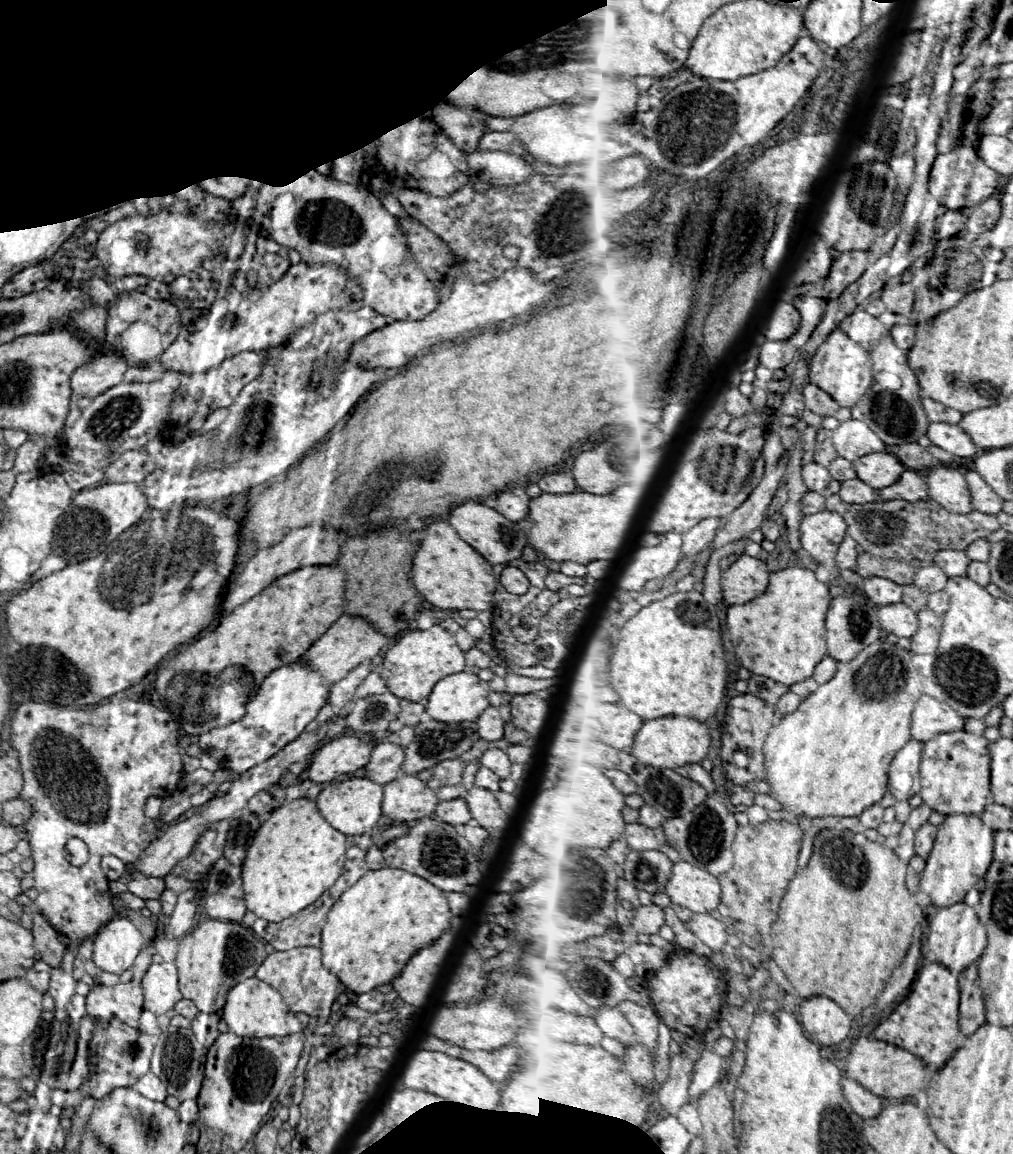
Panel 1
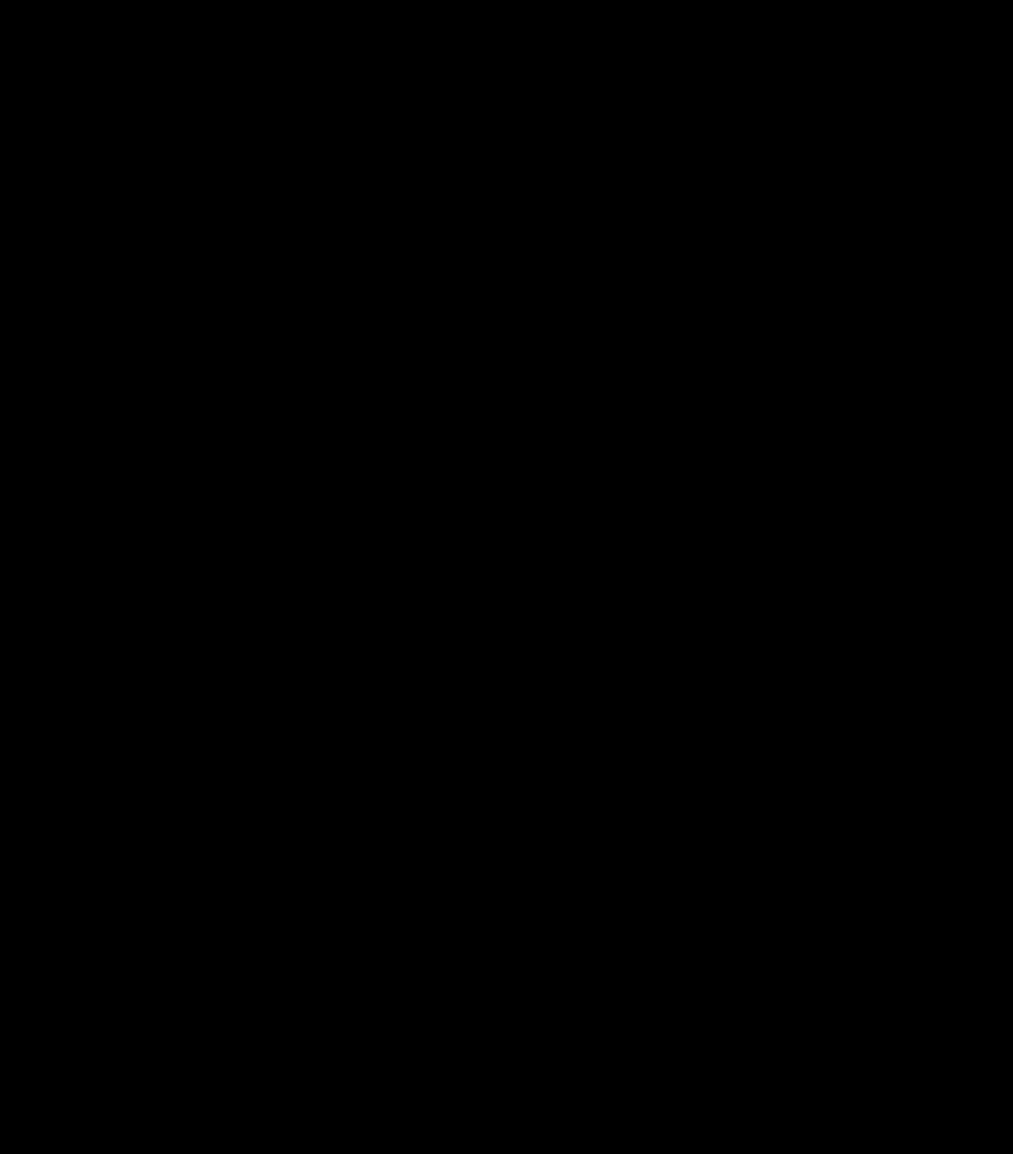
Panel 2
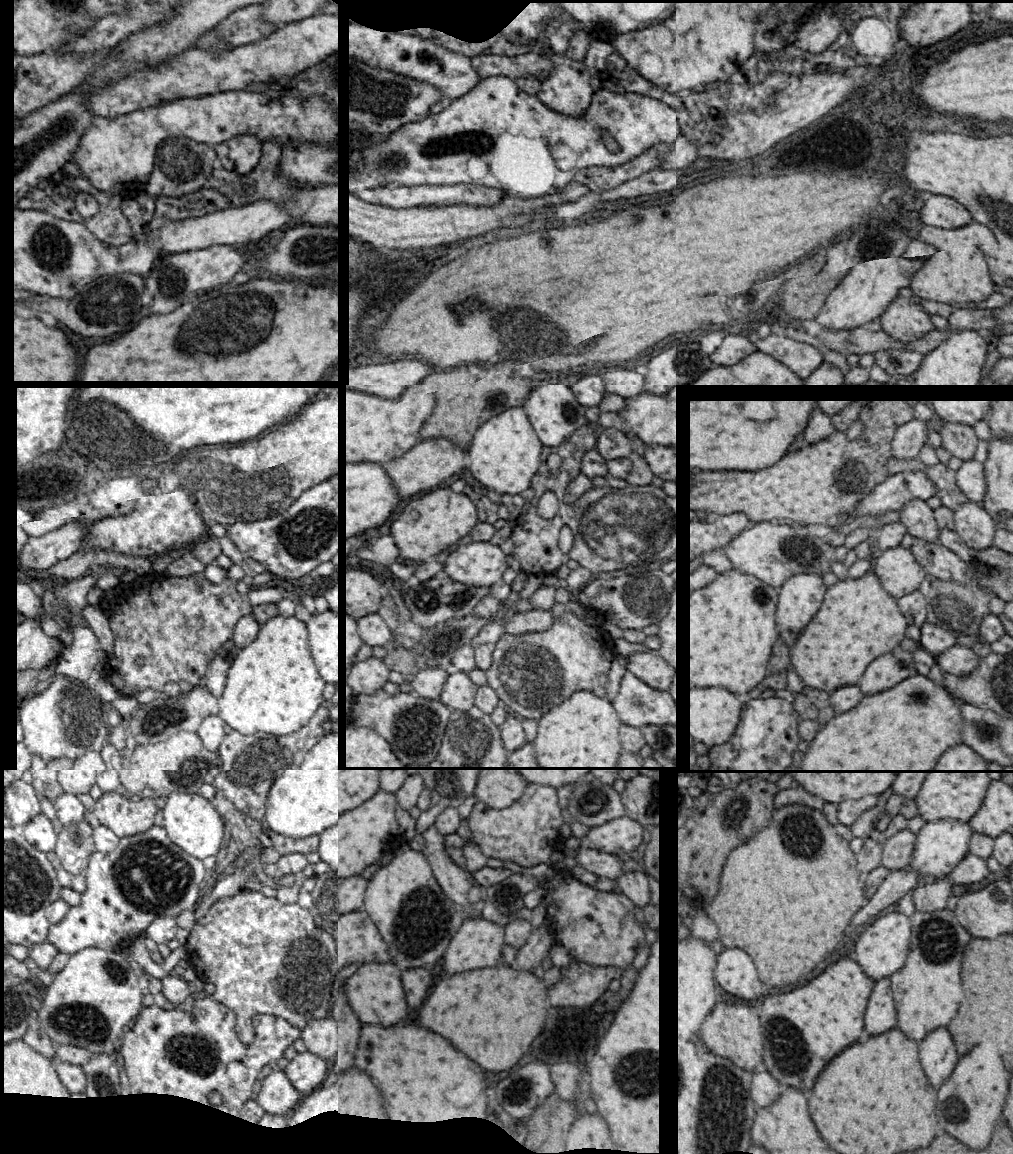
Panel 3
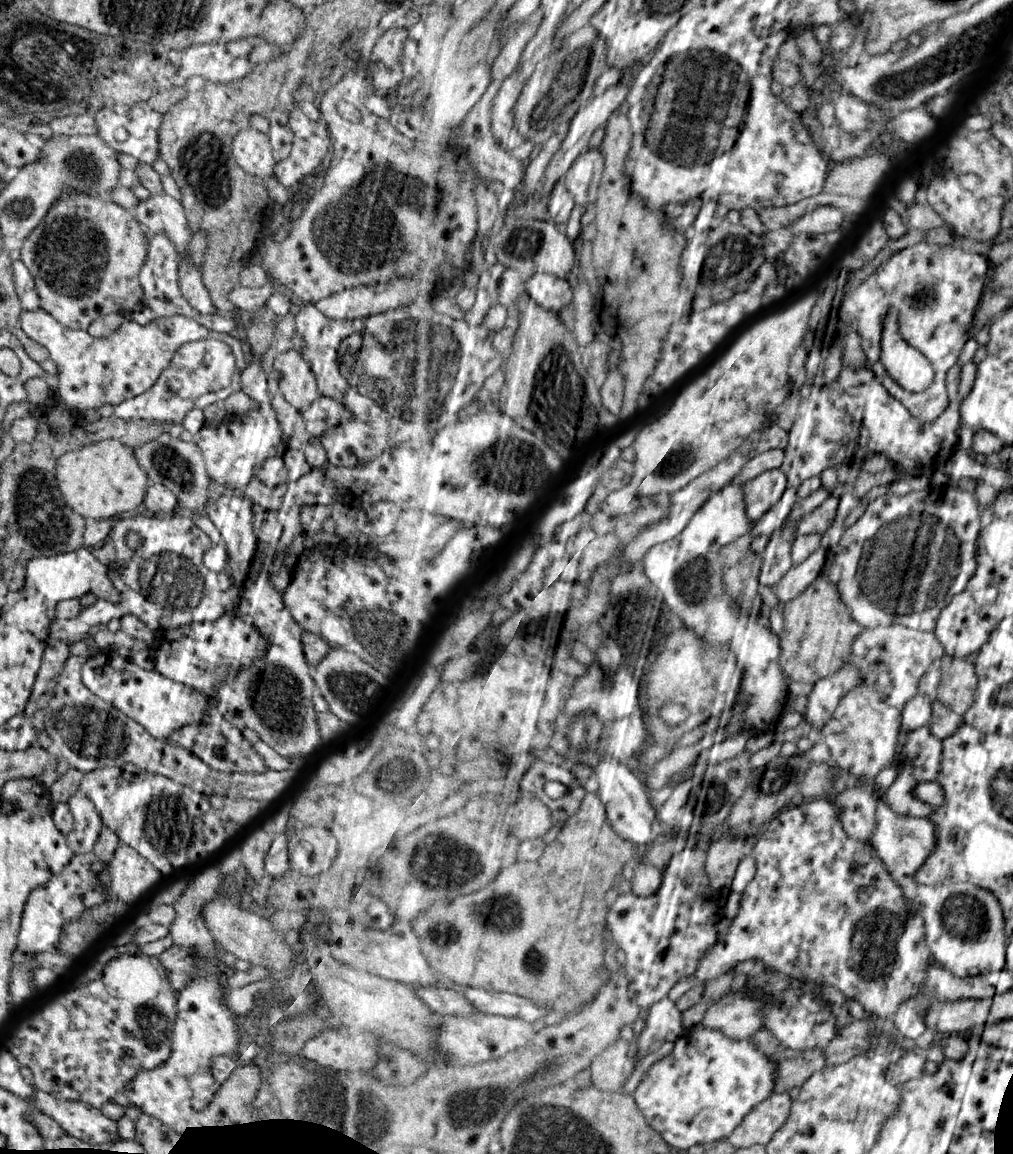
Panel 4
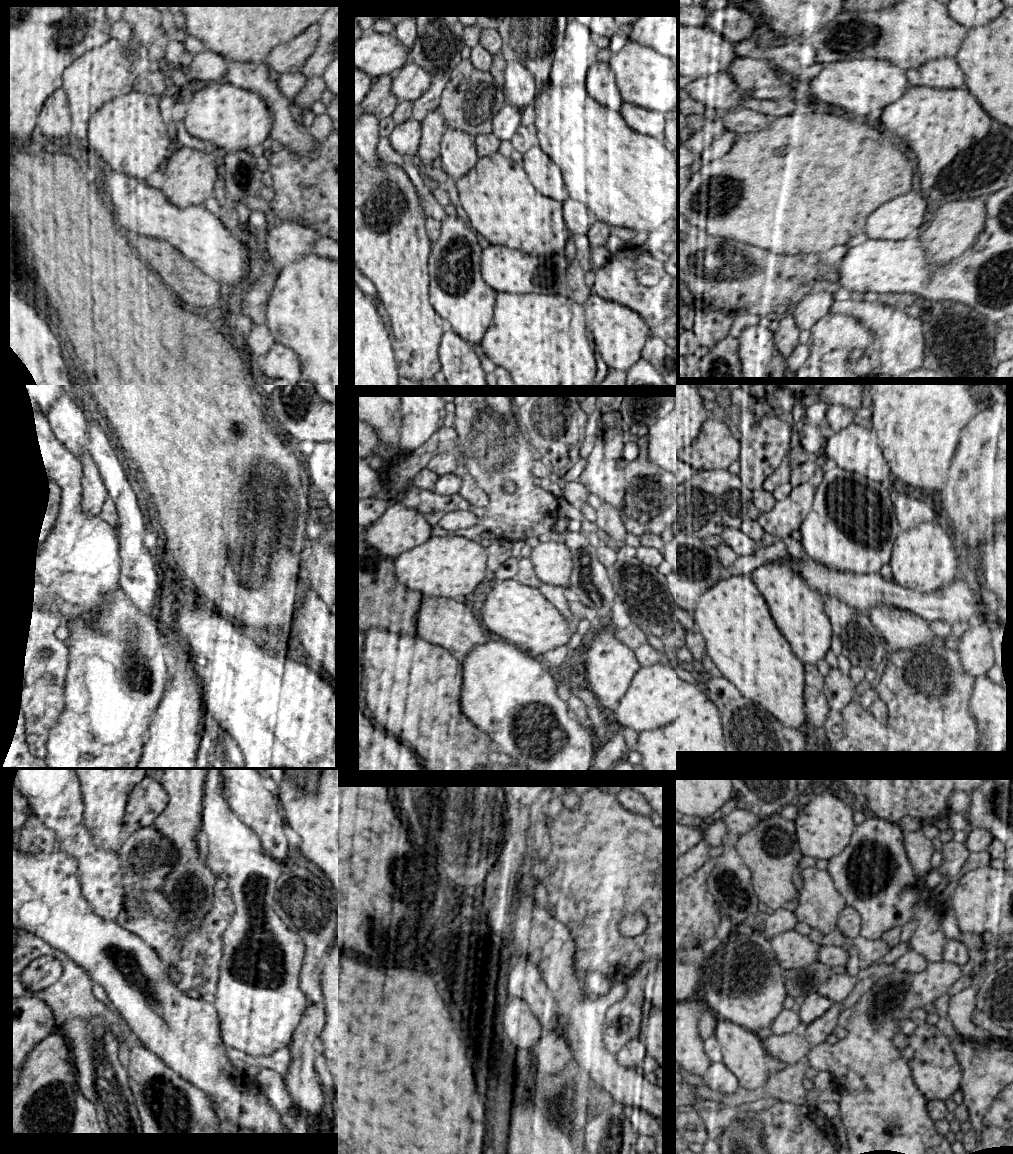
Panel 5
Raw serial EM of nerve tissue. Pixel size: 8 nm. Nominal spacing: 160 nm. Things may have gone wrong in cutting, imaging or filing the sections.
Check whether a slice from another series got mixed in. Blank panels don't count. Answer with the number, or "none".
4

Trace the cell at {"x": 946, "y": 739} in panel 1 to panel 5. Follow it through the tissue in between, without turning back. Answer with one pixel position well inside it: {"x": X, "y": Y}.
{"x": 644, "y": 77}

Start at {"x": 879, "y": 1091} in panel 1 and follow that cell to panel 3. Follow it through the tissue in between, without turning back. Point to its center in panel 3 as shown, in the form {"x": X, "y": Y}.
{"x": 731, "y": 1031}

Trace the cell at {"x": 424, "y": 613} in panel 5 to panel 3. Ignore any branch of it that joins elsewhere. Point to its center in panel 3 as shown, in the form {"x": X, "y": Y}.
{"x": 430, "y": 461}

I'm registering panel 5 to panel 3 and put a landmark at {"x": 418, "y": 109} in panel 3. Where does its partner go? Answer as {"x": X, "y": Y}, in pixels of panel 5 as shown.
{"x": 59, "y": 656}

